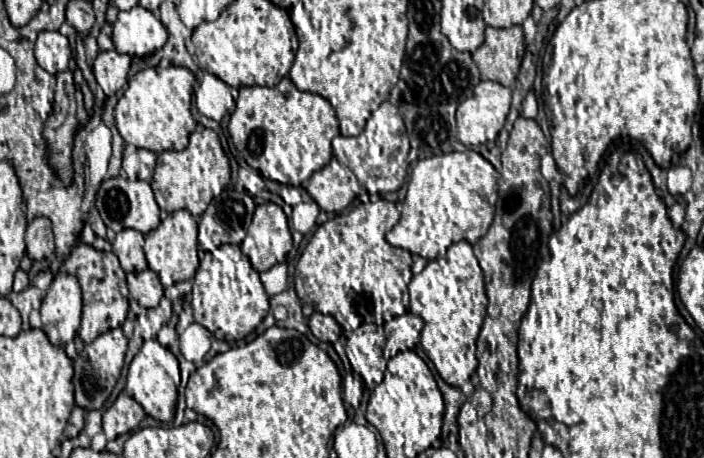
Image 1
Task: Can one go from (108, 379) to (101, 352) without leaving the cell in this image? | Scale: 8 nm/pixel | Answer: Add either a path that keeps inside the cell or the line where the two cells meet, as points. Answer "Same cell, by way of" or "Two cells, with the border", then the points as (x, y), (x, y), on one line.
Same cell, by way of (111, 369), (107, 345)

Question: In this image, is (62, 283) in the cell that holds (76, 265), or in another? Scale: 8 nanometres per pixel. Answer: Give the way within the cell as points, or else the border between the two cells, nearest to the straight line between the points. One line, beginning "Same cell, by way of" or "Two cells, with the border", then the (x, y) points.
Two cells, with the border (63, 271), (77, 278), (77, 280), (79, 281), (79, 286), (81, 287), (82, 316), (80, 319), (80, 328), (78, 329), (78, 335)

